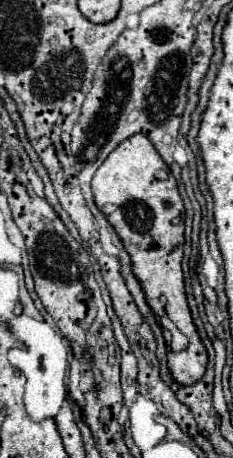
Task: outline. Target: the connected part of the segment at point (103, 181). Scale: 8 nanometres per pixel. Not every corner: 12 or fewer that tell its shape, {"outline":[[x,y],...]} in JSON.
{"outline":[[145,135],[105,159],[91,187],[157,317],[189,339],[169,351],[179,385],[203,377],[181,269],[185,207]]}

